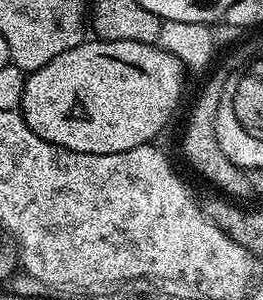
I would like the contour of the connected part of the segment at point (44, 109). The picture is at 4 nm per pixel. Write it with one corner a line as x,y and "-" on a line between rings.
84,41
76,45
76,49
68,49
68,53
60,53
60,57
52,57
48,65
29,72
26,75
23,99
20,108
22,119
32,129
32,133
39,135
44,141
55,143
57,147
63,147
76,153
92,153
93,155
107,155
108,153
124,153
128,149
144,147
155,142
154,139
166,127
166,122
174,115
178,102
182,99
182,86
186,83
187,68
175,55
168,53
160,45
153,43
141,43
140,41

